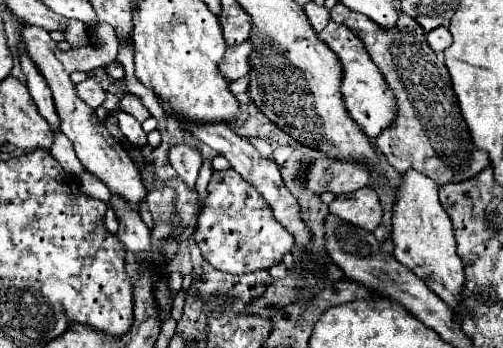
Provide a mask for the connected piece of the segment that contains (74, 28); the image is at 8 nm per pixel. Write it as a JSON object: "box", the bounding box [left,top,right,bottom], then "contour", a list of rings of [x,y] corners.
{"box":[64,20,88,48],"contour":[[[68,20],[68,26],[64,30],[66,42],[70,42],[72,48],[80,48],[82,44],[88,44],[88,32],[86,26],[80,26],[80,20]]]}

